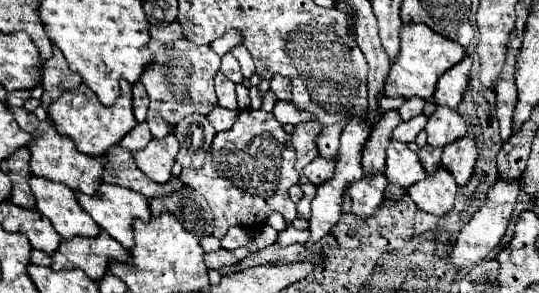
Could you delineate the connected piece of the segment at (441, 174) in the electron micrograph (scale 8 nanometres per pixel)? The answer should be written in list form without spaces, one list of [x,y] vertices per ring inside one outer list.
[[[438,168],[434,174],[412,184],[412,188],[408,188],[408,196],[422,212],[444,216],[454,208],[456,190],[458,186],[452,180],[452,174],[444,168]]]

